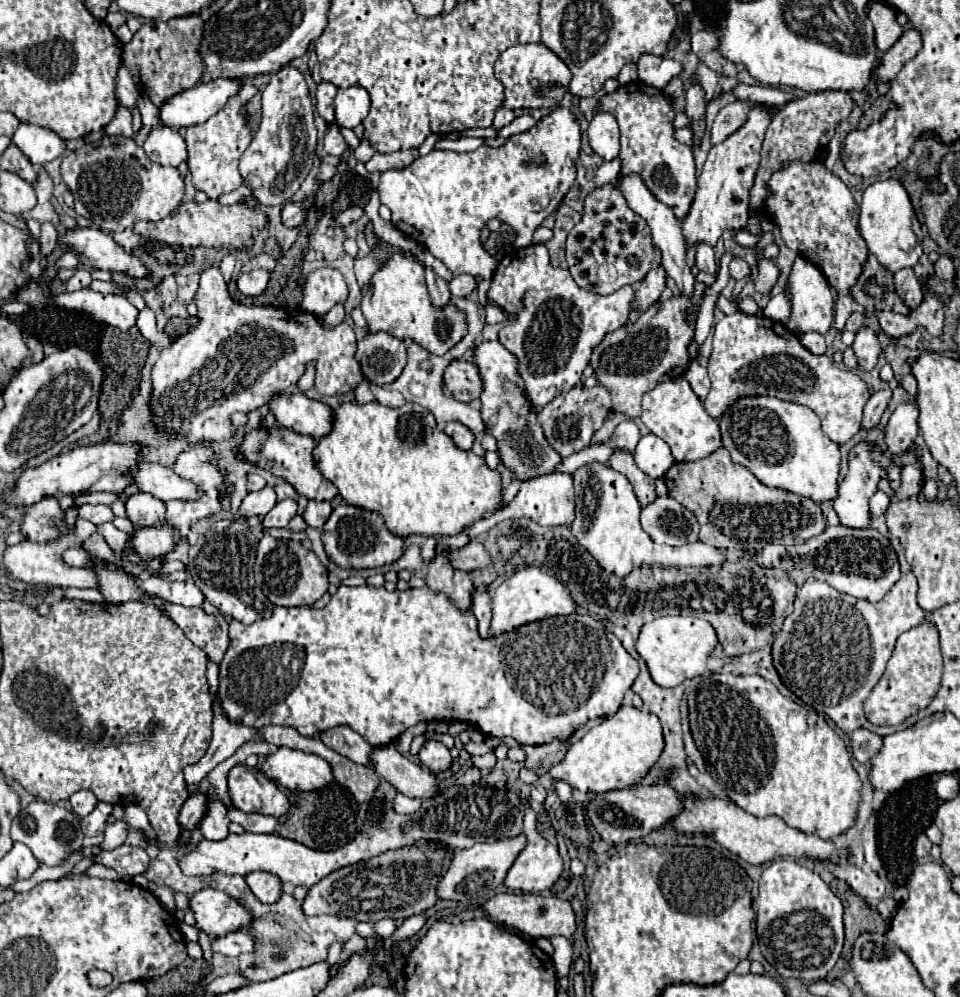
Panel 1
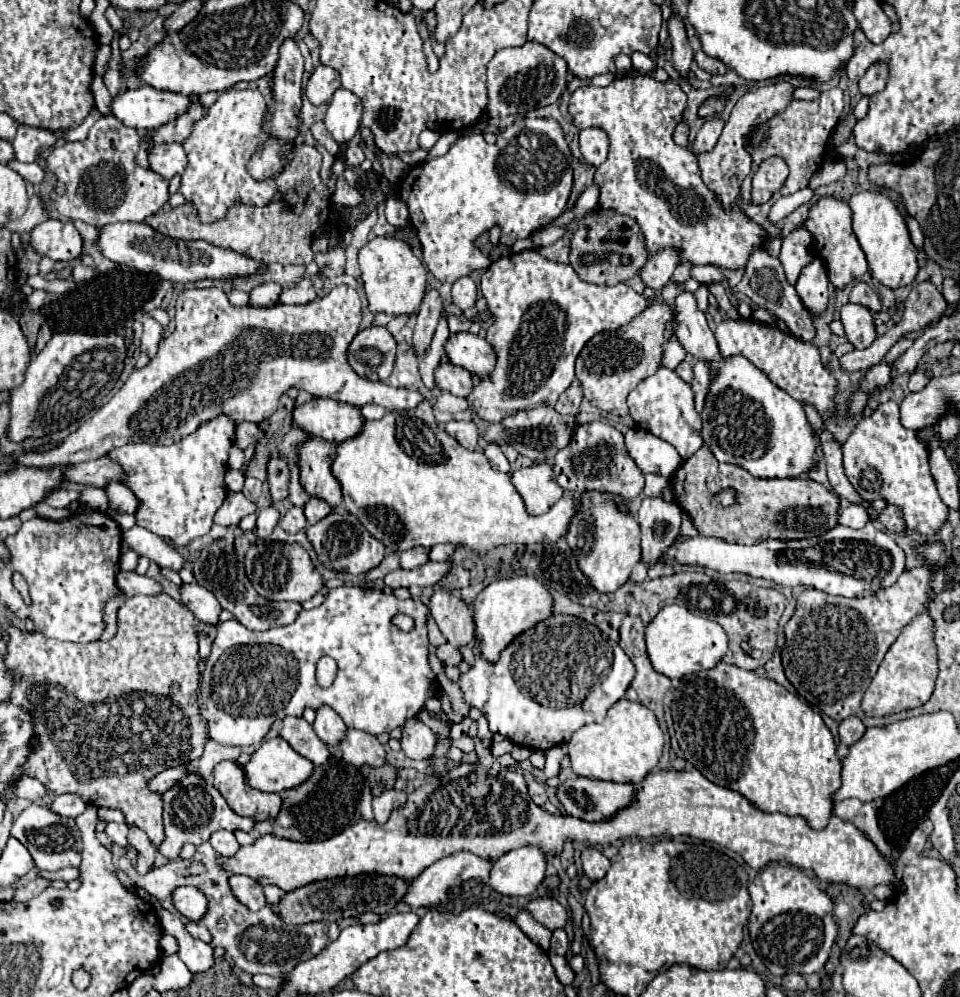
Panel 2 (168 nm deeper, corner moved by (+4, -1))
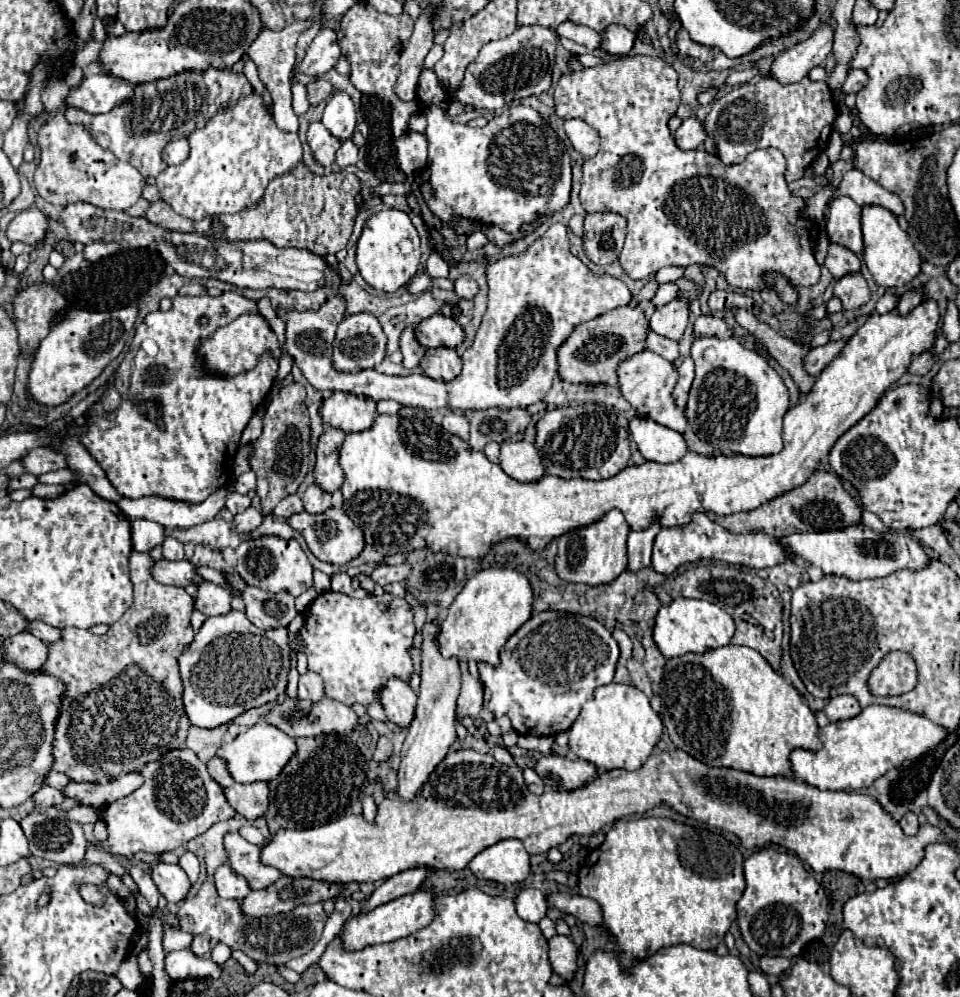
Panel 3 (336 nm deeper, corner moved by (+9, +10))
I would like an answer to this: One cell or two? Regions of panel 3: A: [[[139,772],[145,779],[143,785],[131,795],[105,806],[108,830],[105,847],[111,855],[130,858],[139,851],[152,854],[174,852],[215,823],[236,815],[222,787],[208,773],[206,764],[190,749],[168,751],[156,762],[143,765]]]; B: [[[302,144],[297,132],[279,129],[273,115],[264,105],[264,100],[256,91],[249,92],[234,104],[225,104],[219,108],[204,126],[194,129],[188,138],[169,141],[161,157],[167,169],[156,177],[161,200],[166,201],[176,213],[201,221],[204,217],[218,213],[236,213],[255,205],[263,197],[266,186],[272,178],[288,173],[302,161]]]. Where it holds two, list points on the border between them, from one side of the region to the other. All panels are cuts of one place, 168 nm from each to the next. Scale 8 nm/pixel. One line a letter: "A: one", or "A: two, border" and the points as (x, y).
A: one
B: two, border (187, 138), (189, 147), (187, 157), (178, 164), (167, 166)

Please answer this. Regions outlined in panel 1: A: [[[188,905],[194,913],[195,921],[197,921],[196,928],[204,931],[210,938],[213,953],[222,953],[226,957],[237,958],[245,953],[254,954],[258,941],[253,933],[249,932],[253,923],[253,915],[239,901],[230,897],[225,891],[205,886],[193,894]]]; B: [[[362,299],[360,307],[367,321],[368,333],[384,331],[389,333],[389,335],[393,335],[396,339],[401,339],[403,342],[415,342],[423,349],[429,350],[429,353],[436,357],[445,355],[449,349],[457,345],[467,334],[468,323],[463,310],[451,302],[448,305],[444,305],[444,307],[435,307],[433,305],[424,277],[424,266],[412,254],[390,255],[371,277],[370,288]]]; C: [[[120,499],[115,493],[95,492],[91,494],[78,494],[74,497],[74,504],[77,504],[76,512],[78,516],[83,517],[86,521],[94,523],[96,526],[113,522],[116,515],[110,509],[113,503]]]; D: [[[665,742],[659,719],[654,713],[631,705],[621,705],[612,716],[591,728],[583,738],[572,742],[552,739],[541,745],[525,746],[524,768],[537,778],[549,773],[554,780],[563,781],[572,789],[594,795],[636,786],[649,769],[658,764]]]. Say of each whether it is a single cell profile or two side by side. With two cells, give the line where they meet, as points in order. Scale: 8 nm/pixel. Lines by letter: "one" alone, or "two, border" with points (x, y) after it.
A: two, border (248, 931), (229, 932), (220, 938), (210, 938)
B: one
C: two, border (78, 506), (88, 502), (106, 504), (109, 507)
D: two, border (572, 742), (564, 757), (549, 772)

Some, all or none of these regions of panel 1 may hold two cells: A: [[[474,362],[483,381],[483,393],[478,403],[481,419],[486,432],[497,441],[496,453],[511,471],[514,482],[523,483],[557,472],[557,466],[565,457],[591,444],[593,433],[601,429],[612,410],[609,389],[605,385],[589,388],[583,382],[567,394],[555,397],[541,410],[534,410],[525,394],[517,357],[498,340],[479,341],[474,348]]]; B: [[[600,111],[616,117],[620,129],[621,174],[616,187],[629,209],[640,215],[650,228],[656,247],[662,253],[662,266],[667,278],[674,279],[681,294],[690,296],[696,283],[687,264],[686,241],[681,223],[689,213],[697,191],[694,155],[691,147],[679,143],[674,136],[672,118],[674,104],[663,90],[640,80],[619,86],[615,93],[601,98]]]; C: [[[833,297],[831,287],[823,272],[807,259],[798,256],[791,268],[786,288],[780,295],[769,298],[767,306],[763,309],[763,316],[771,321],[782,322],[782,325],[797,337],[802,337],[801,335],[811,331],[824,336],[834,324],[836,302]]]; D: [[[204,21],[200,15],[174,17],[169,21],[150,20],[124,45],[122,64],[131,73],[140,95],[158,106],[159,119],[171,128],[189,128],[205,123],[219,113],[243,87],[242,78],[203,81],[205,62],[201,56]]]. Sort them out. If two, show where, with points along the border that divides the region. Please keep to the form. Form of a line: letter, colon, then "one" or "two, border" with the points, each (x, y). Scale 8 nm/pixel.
A: two, border (537, 411), (536, 416), (541, 430), (549, 440), (549, 443), (563, 458)
B: two, border (621, 174), (634, 171), (648, 190), (681, 220)
C: two, border (786, 288), (789, 314), (782, 322)
D: two, border (204, 82), (175, 94), (159, 107)

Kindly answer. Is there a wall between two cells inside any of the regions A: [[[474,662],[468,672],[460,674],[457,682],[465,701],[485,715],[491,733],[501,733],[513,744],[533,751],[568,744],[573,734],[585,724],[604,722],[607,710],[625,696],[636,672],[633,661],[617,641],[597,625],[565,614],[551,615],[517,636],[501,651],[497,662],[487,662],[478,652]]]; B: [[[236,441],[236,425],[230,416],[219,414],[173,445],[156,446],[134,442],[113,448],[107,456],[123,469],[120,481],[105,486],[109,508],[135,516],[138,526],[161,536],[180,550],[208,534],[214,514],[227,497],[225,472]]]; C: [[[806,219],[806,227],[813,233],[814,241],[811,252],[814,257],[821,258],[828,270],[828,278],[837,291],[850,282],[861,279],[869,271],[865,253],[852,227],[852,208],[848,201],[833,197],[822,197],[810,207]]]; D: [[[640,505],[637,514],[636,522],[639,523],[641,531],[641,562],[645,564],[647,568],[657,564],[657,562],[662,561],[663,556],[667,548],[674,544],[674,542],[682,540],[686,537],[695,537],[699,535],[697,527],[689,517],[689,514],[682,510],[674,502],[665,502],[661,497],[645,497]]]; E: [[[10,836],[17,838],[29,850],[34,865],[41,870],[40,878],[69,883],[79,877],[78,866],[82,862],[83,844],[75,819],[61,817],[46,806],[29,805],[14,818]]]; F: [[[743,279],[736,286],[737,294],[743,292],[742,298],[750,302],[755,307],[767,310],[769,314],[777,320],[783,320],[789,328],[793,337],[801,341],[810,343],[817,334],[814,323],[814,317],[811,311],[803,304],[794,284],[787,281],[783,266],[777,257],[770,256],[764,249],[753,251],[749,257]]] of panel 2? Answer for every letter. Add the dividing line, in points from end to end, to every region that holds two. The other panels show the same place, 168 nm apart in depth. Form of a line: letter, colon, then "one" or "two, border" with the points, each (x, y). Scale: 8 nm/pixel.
A: one
B: two, border (120, 480), (138, 502), (134, 515)
C: one
D: two, border (682, 510), (680, 525), (676, 540)
E: two, border (77, 868), (62, 867), (56, 870), (41, 871)
F: one

